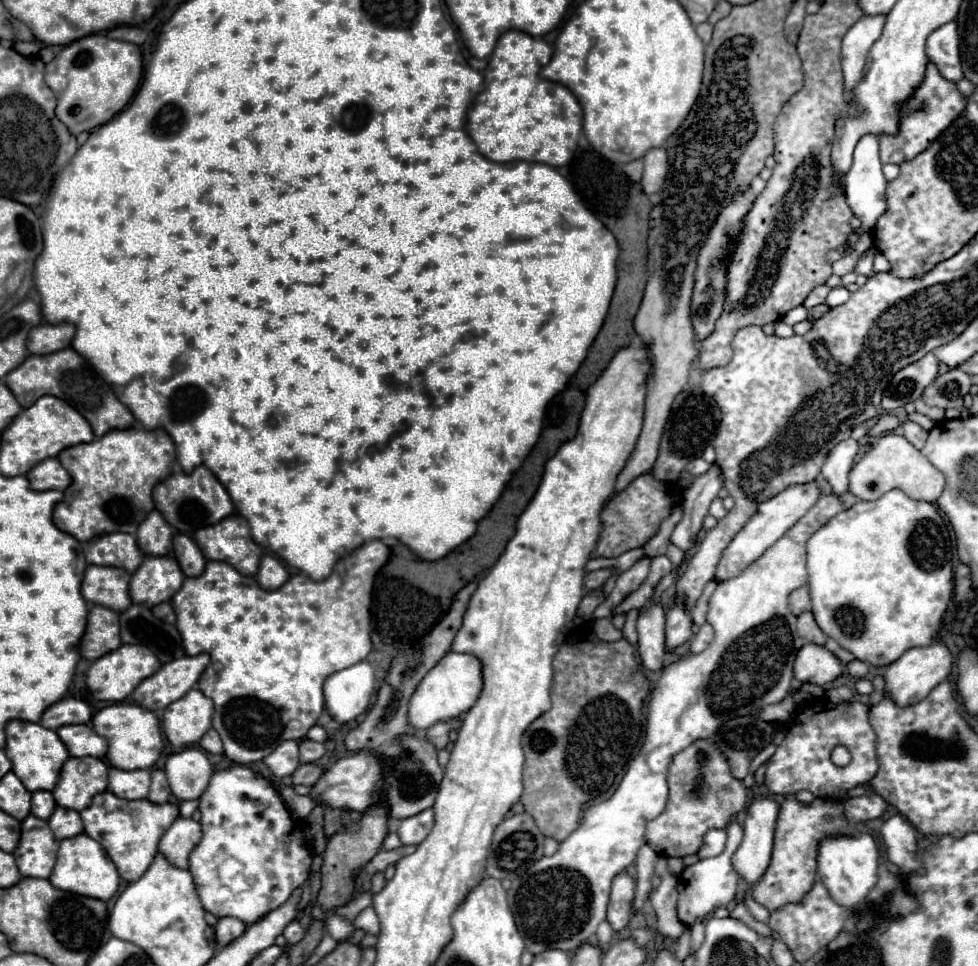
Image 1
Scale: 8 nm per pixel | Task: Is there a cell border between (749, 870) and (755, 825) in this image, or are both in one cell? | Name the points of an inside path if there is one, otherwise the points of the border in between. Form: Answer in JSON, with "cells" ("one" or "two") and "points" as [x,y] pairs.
{"cells":"one","points":[[751,848]]}

